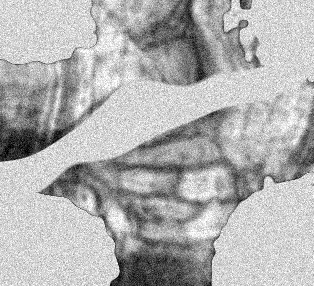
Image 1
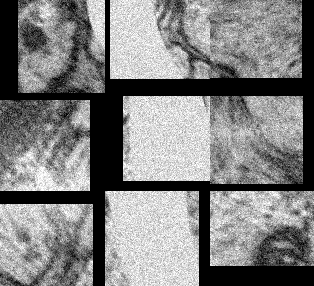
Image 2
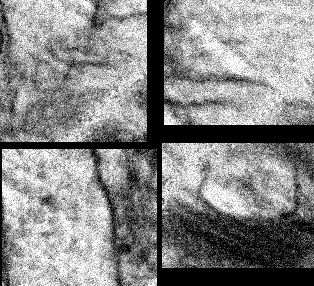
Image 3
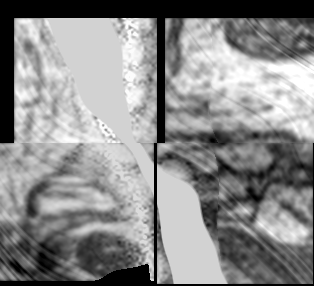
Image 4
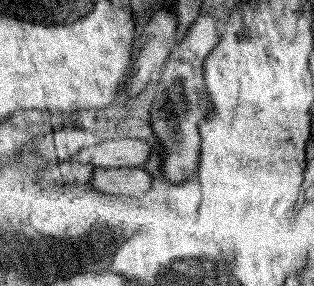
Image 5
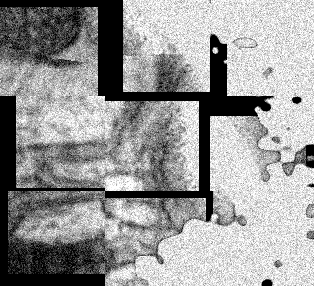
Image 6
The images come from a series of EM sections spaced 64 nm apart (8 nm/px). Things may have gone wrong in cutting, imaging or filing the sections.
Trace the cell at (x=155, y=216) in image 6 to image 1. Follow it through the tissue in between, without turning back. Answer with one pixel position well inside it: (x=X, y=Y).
(x=215, y=220)

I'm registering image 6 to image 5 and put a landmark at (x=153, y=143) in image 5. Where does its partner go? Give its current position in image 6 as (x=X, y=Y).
(x=161, y=182)

